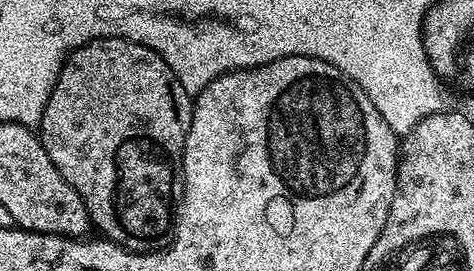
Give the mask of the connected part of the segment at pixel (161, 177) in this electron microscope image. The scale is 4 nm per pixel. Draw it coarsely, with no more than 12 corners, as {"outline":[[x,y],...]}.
{"outline":[[155,50],[70,52],[39,135],[94,229],[170,223],[194,97]]}

